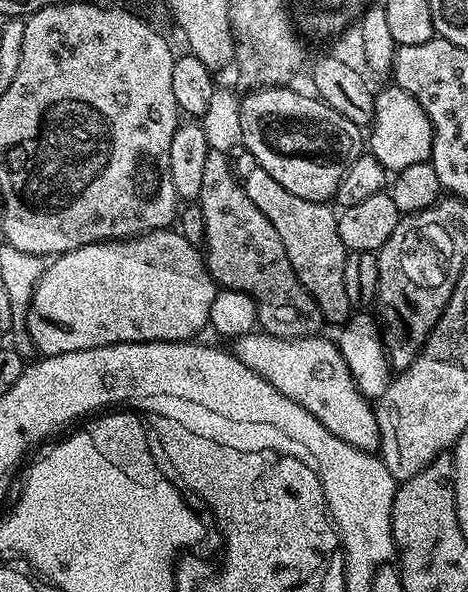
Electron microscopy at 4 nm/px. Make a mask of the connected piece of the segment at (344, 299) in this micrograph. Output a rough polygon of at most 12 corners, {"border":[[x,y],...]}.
{"border":[[248,165],[246,197],[274,225],[329,324],[354,308],[337,212]]}

